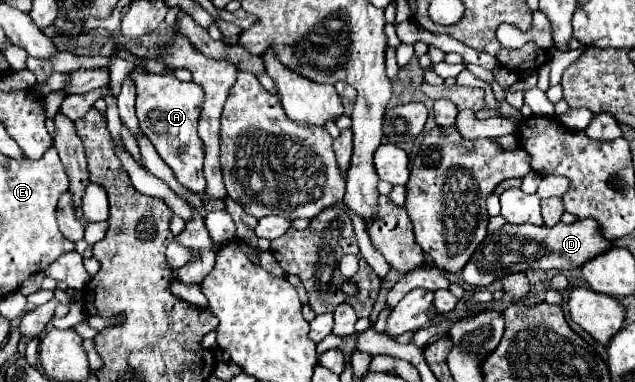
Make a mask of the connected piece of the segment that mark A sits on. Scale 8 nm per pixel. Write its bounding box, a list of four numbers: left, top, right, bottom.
[133,72,205,194]

